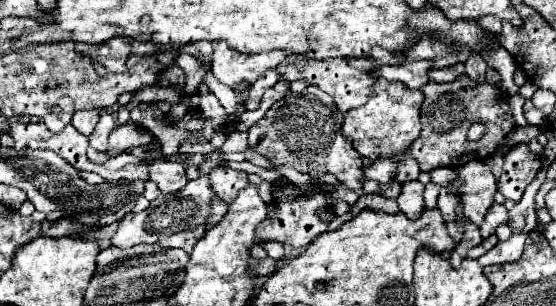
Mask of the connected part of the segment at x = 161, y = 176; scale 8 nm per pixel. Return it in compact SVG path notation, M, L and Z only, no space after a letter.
M153 151L153 157L147 165L149 165L149 177L151 181L155 181L161 189L161 193L177 193L179 189L183 189L187 185L187 175L185 175L185 167L181 163L169 163L165 161L159 153Z

